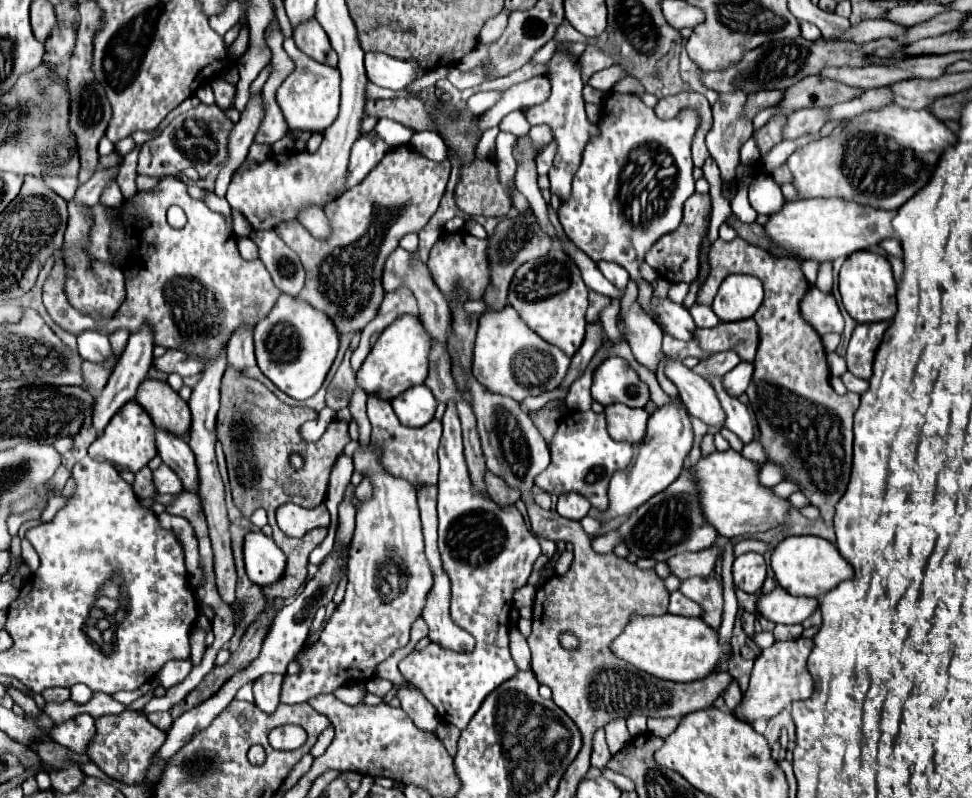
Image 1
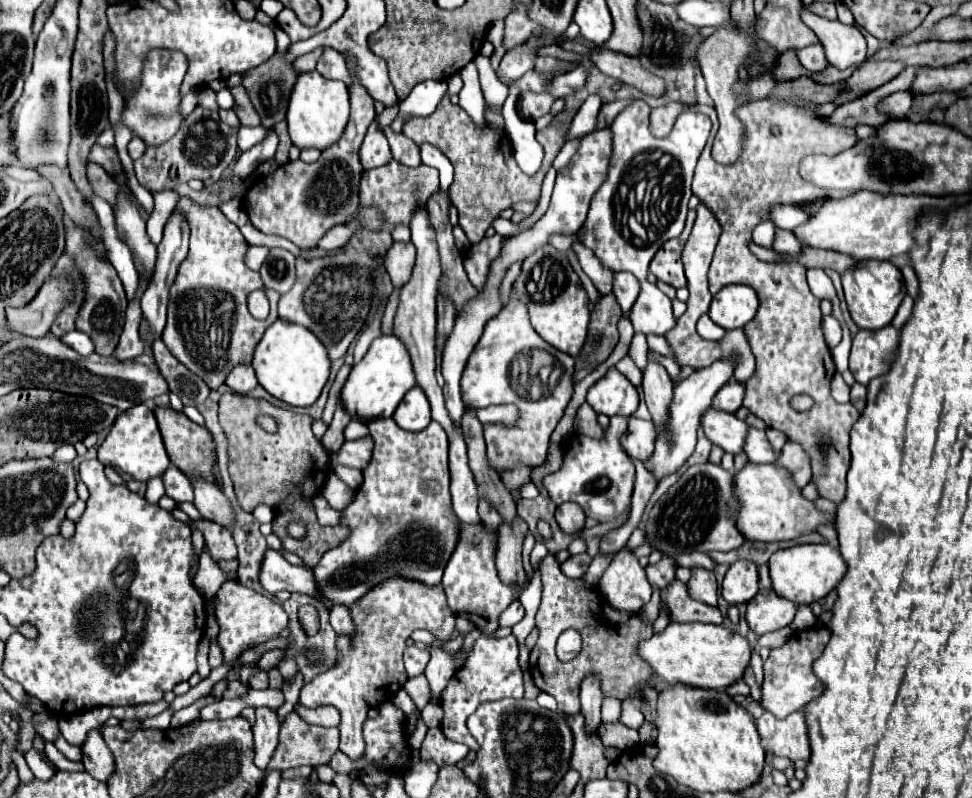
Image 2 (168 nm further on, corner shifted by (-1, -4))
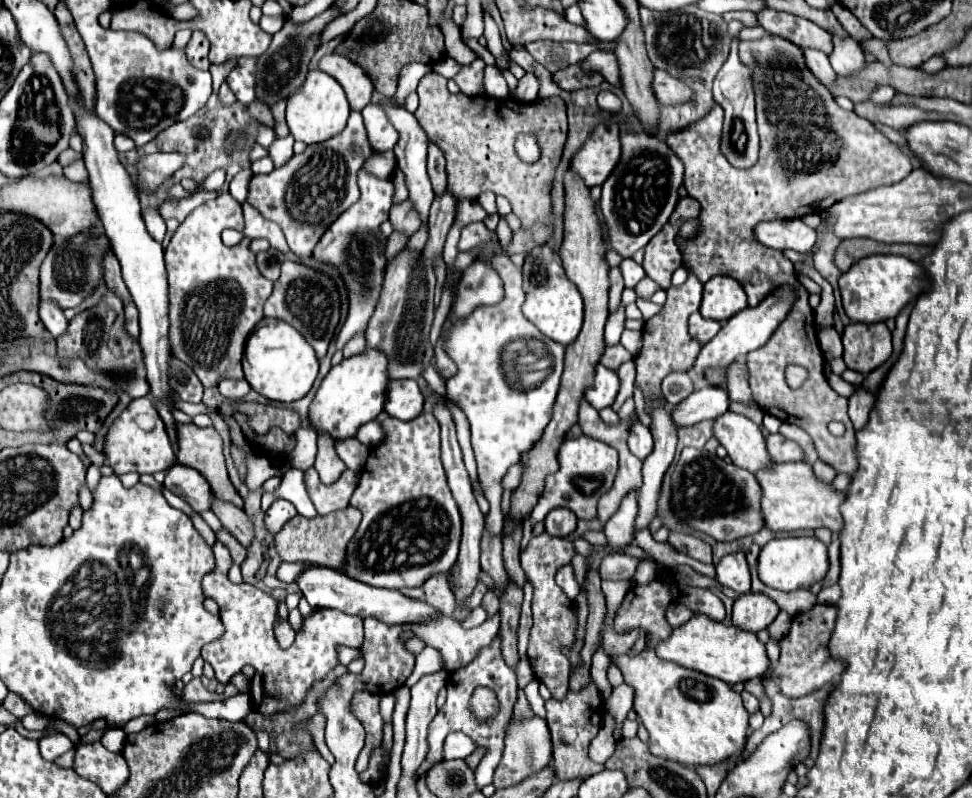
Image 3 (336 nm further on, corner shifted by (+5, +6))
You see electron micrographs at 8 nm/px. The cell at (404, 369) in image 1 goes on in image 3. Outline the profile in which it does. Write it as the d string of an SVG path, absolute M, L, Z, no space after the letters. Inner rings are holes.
M365 350L359 356L345 358L329 370L323 378L311 406L309 406L309 424L317 434L329 434L333 440L353 438L359 426L377 418L383 410L385 392L387 392L387 360L383 352Z

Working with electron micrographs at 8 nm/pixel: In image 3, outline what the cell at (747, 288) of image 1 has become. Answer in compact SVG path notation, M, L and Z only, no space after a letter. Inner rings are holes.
M715 276L703 286L701 316L717 322L729 320L747 306L747 296L741 284L729 276Z

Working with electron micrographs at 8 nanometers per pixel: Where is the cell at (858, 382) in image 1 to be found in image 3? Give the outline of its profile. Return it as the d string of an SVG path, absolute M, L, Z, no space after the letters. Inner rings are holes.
M857 386L855 394L849 398L849 418L853 422L855 430L865 428L865 424L869 422L869 412L875 404L875 396L867 390L863 390L861 386Z

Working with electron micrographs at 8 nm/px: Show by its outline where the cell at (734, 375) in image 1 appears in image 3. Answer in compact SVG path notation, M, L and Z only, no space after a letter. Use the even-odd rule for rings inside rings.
M705 386L689 394L685 400L681 400L671 410L671 418L677 428L683 428L683 426L693 426L701 420L713 420L725 414L727 408L729 408L729 396L725 388Z

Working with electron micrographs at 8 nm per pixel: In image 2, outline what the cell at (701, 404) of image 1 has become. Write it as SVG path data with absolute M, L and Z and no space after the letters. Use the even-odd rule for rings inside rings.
M711 406L701 416L701 428L705 436L713 444L721 446L725 452L731 454L743 452L743 438L747 432L747 424L739 420L735 414Z

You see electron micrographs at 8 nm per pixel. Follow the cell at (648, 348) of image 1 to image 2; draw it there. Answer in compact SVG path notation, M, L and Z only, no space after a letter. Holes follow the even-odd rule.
M649 360L643 370L641 388L645 394L647 408L653 416L653 422L659 428L659 422L663 422L663 414L667 414L667 402L671 402L673 382L671 382L667 370L659 362Z

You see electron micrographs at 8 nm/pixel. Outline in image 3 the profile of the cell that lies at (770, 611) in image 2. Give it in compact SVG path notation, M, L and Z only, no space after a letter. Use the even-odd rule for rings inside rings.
M747 592L733 604L733 624L741 630L759 632L767 628L779 614L779 606L767 594Z

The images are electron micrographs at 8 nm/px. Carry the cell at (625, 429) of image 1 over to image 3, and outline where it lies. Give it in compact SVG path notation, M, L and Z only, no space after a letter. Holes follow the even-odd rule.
M637 422L637 424L631 428L631 434L629 434L629 450L631 450L631 454L635 454L639 460L645 460L645 458L653 452L651 432L649 432L649 428L645 428L641 422Z

